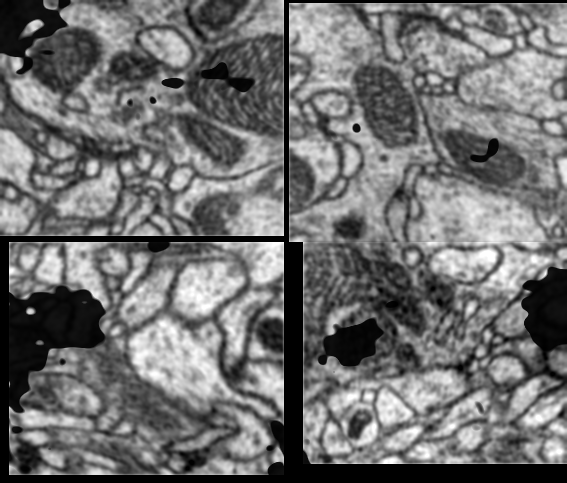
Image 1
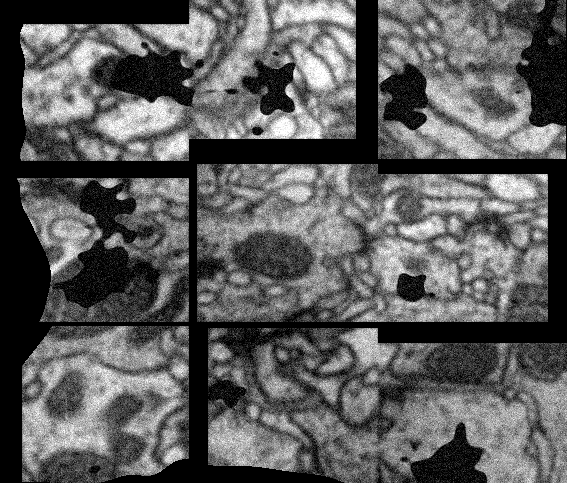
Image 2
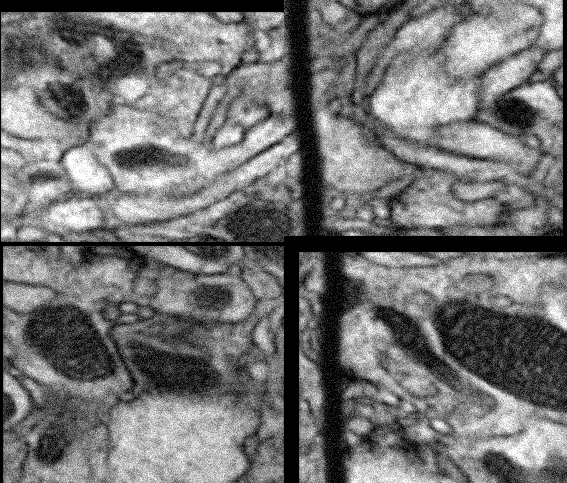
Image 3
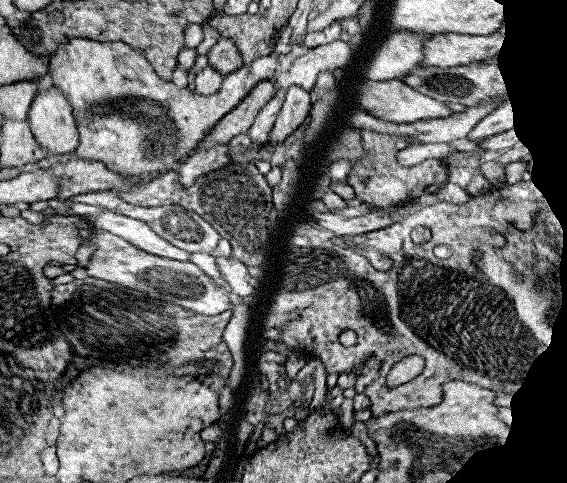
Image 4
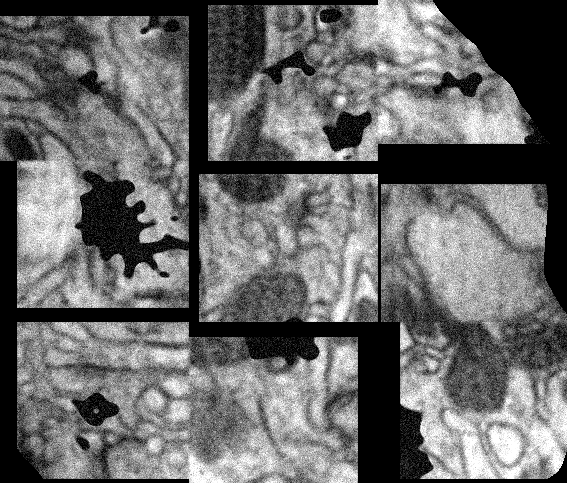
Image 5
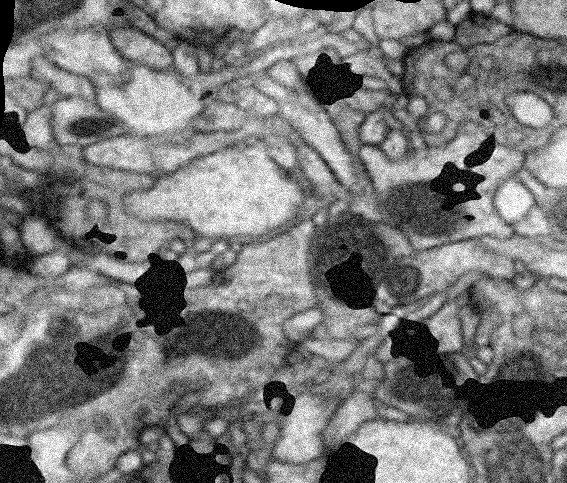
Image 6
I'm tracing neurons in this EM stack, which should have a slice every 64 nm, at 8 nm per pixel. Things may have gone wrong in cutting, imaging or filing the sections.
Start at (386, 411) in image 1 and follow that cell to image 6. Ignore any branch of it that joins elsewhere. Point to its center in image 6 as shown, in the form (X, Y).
(512, 200)

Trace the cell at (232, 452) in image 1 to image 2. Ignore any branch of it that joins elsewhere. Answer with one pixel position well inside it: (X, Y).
(166, 151)

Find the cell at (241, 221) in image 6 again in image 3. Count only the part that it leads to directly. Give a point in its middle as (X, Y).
(331, 149)

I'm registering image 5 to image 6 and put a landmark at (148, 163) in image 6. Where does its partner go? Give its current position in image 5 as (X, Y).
(98, 164)

